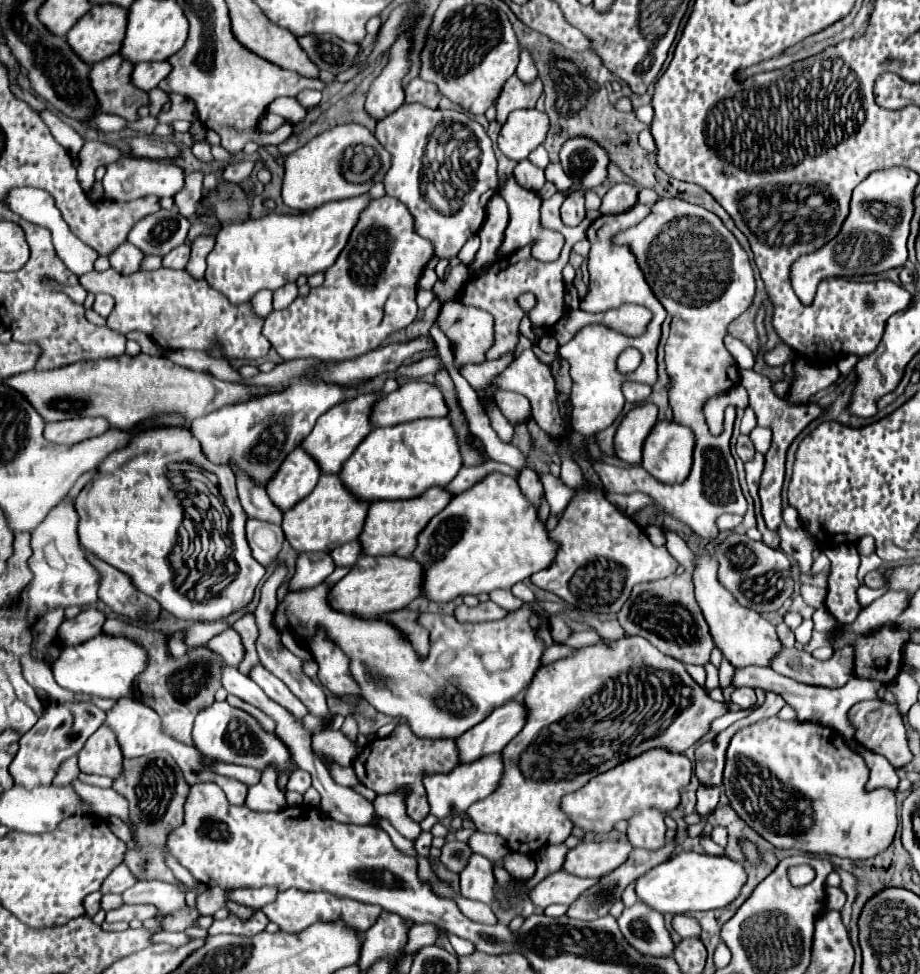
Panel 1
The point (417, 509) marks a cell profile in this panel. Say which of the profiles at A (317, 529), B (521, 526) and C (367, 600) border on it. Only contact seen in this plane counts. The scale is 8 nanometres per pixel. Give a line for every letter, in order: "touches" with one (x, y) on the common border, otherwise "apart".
A: touches (363, 522)
B: touches (427, 523)
C: touches (386, 555)

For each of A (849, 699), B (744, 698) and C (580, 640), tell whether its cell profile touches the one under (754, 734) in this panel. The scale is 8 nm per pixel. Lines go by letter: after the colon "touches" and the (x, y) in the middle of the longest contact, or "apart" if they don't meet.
A: touches (825, 726)
B: apart
C: apart

